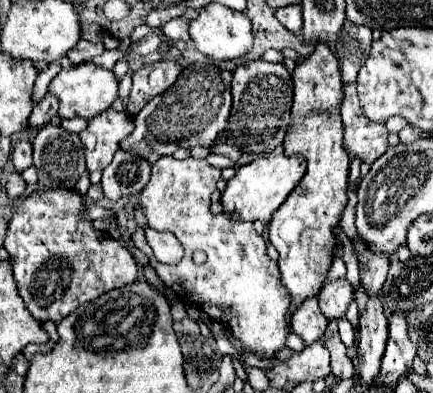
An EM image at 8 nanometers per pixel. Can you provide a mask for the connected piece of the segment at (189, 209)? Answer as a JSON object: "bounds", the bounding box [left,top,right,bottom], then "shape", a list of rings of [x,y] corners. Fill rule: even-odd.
{"bounds":[132,157,290,359],"shape":[[[160,157],[158,163],[152,165],[152,175],[148,185],[144,187],[140,195],[140,207],[148,219],[148,225],[156,231],[170,231],[176,235],[176,239],[184,247],[184,257],[176,265],[164,265],[160,263],[152,253],[150,245],[146,243],[144,229],[138,227],[138,231],[132,235],[132,243],[144,251],[150,257],[152,267],[156,269],[158,277],[166,287],[170,287],[182,301],[190,305],[198,305],[210,319],[222,323],[224,327],[230,329],[236,341],[240,341],[252,355],[258,359],[270,359],[274,357],[280,349],[286,347],[286,337],[290,335],[290,293],[284,289],[280,281],[280,271],[276,261],[272,261],[266,253],[266,241],[260,237],[252,223],[238,223],[228,219],[226,215],[212,215],[210,213],[210,195],[216,189],[216,181],[220,179],[220,169],[208,165],[206,161],[200,159],[184,159],[178,161],[174,157]],[[196,249],[202,249],[208,255],[208,261],[202,265],[194,265],[190,253]]]}

